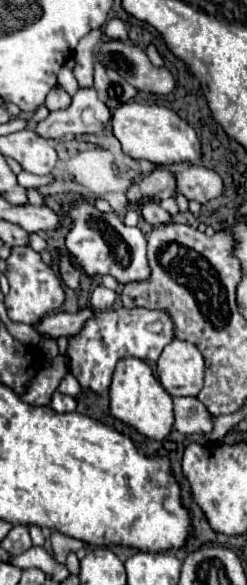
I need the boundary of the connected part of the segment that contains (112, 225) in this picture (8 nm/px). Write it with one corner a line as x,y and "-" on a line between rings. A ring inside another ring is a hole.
79,200
77,206
63,208
63,212
73,218
73,230
65,238
65,248
89,276
111,274
121,284
143,282
151,276
151,268
147,266
147,240
139,228
125,226
113,212
101,214
85,200

